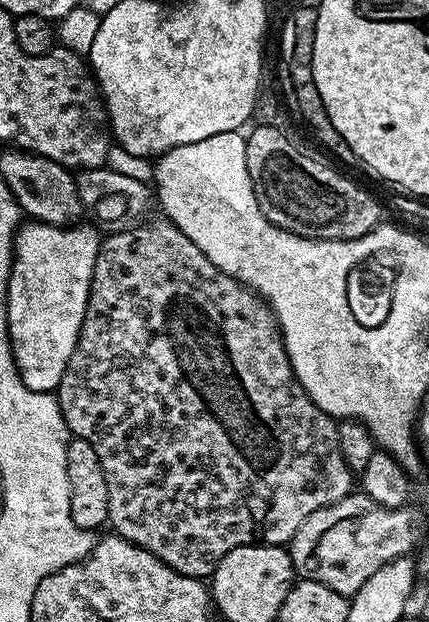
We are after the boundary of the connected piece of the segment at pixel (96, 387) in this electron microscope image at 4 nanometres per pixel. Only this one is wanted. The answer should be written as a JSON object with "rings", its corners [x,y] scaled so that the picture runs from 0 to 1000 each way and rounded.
{"rings":[[[392,350],[378,354],[350,354],[324,357],[310,367],[291,367],[287,373],[256,373],[254,378],[228,394],[228,413],[224,415],[224,428],[214,441],[214,460],[210,461],[210,477],[205,479],[205,492],[196,505],[196,518],[191,529],[182,539],[182,548],[172,558],[168,576],[159,582],[159,588],[149,595],[149,608],[140,608],[131,625],[135,651],[145,661],[145,670],[154,680],[154,690],[163,693],[166,703],[205,711],[205,717],[214,717],[214,723],[224,723],[224,736],[233,736],[233,749],[242,756],[242,768],[252,775],[252,842],[273,860],[284,862],[298,871],[317,879],[331,879],[340,886],[350,886],[354,892],[387,905],[406,918],[415,918],[422,926],[457,926],[480,929],[497,921],[508,912],[508,905],[522,899],[534,887],[564,881],[571,875],[636,875],[641,878],[674,876],[676,867],[690,859],[690,852],[699,852],[699,846],[720,833],[730,823],[748,817],[774,814],[783,807],[793,807],[804,797],[818,796],[823,781],[830,778],[828,760],[816,757],[816,751],[802,743],[802,730],[793,730],[793,711],[788,709],[788,682],[781,670],[767,669],[755,659],[746,659],[746,653],[737,653],[737,646],[727,646],[727,640],[709,627],[709,621],[699,621],[699,614],[690,608],[690,601],[681,595],[681,582],[667,568],[667,558],[657,548],[657,532],[648,529],[648,514],[639,508],[627,489],[611,481],[608,476],[583,468],[569,457],[557,457],[531,441],[515,437],[497,421],[466,402],[466,395],[457,395],[457,389],[448,389],[431,379],[420,368],[403,360]]]}

